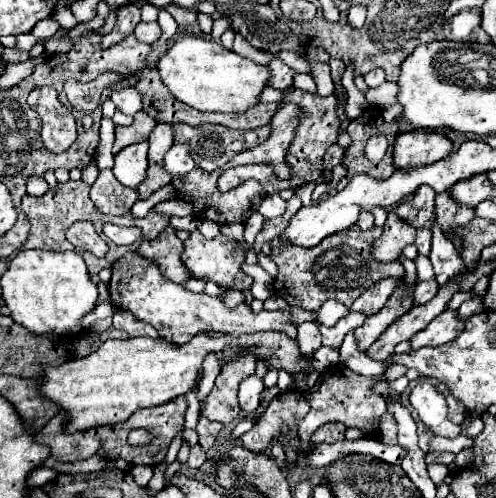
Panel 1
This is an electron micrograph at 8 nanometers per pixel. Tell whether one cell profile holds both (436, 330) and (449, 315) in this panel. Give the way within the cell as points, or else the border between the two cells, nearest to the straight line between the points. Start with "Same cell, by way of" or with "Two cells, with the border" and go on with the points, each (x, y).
Same cell, by way of (444, 324)

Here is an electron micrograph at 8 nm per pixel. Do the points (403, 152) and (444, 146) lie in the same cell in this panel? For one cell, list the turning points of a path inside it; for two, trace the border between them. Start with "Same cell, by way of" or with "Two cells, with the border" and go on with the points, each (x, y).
Same cell, by way of (417, 148)

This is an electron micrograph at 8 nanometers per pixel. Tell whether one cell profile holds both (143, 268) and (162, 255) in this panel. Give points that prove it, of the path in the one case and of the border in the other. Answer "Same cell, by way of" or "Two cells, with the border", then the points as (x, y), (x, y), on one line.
Two cells, with the border (137, 252), (140, 256), (155, 262), (168, 280), (183, 285)

